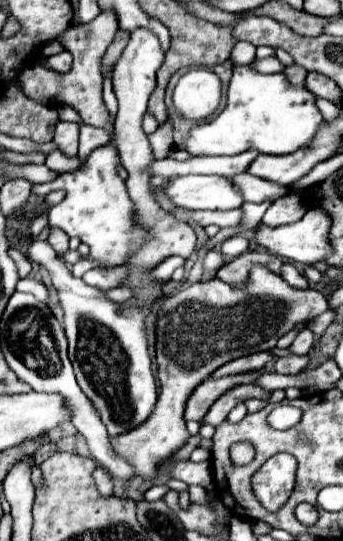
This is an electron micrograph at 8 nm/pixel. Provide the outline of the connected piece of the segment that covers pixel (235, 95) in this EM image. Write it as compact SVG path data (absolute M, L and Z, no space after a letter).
M244 64L234 66L225 109L215 119L190 130L186 150L190 154L222 156L240 154L250 148L260 154L292 154L298 150L292 148L292 144L300 144L300 148L308 146L322 124L324 118L316 106L316 94L312 94L306 86L292 86L284 74L266 76L256 72L252 64Z

